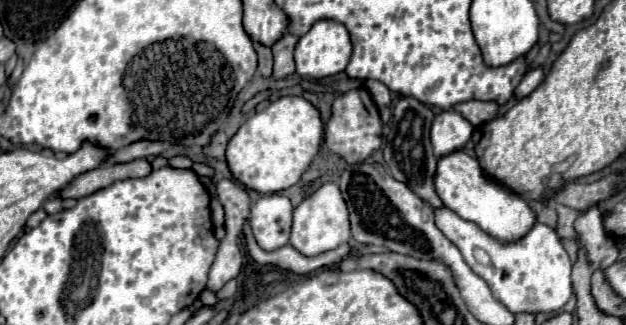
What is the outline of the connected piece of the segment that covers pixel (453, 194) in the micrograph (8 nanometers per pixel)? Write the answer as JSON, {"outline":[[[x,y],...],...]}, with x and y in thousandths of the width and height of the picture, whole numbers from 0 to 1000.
{"outline":[[[740,462],[701,486],[695,585],[714,640],[730,652],[740,677],[759,683],[772,714],[778,714],[784,732],[797,738],[800,751],[832,738],[858,683],[851,640],[832,597],[819,591],[807,566],[797,566],[791,548],[778,542],[768,523],[762,486],[746,480]]]}

